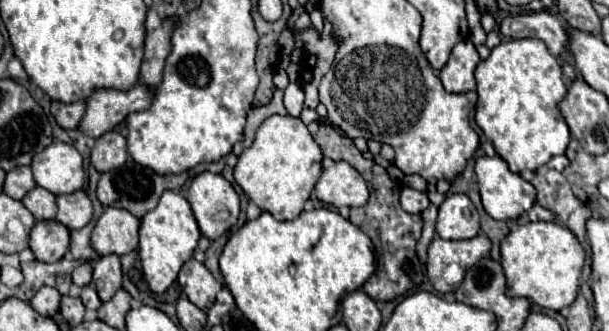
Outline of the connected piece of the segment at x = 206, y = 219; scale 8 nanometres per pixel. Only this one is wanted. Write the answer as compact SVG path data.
M198 174L188 188L188 202L202 236L208 240L218 240L238 220L240 198L220 174Z

